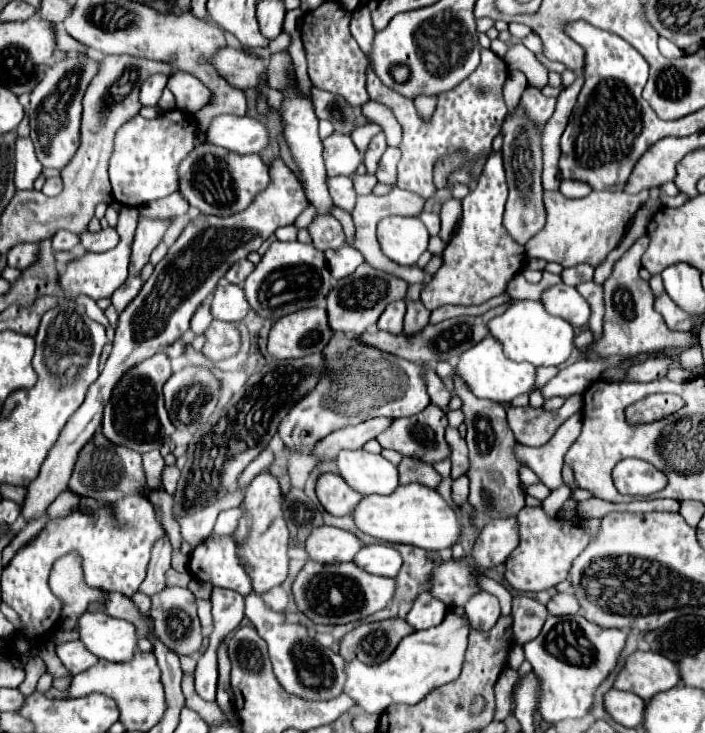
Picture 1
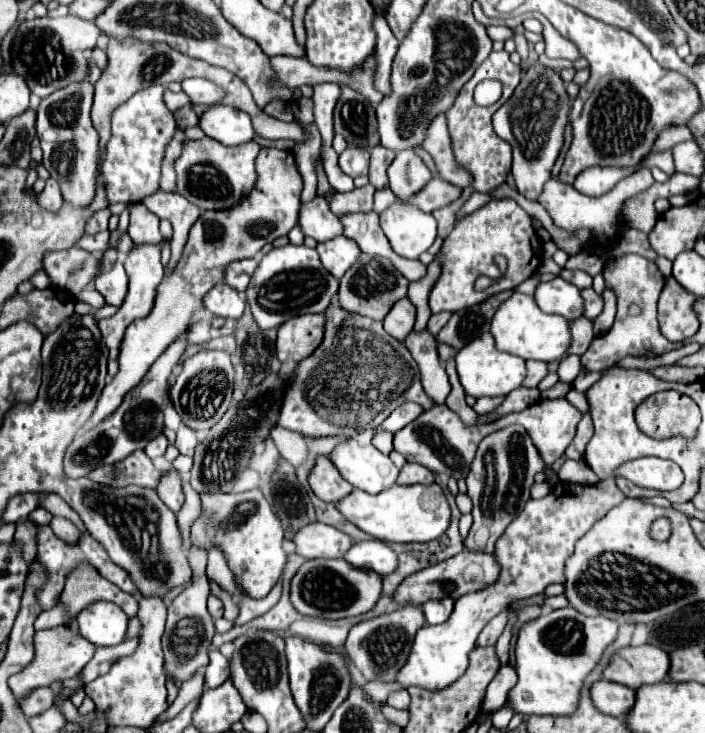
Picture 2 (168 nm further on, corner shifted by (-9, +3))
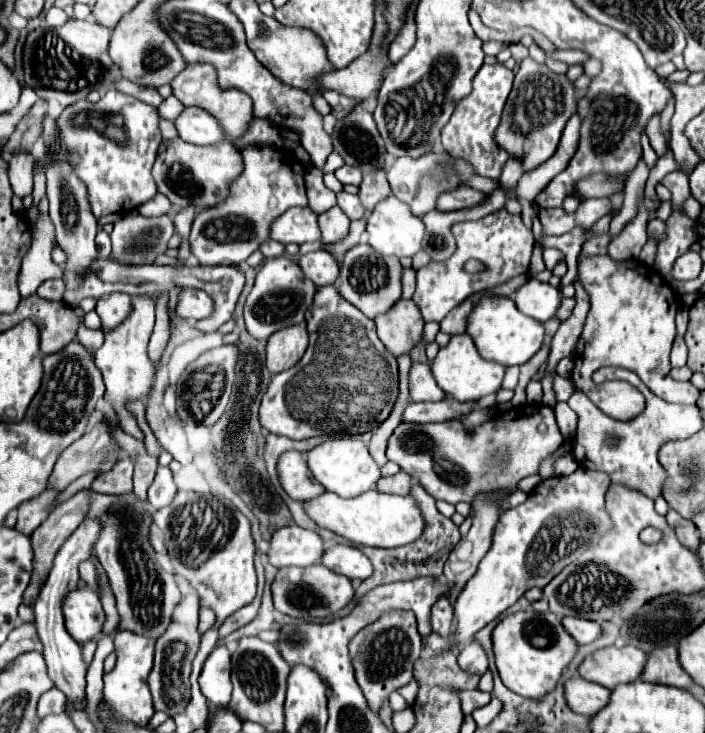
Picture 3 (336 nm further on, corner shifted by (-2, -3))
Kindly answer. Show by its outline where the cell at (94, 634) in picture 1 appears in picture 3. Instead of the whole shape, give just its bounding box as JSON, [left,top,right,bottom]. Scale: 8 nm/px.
[63,589,105,645]

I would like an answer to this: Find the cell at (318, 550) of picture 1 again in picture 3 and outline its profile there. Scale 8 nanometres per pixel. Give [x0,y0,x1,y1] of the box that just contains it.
[269,525,325,567]

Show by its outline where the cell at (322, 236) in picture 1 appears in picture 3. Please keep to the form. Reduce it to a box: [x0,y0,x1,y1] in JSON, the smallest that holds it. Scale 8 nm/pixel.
[271,207,321,245]

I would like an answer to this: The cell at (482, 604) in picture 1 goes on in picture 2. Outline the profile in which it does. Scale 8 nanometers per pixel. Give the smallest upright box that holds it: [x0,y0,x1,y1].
[478,611,508,645]

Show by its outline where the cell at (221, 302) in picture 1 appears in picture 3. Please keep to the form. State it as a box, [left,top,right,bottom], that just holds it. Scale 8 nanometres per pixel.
[177,289,215,319]

